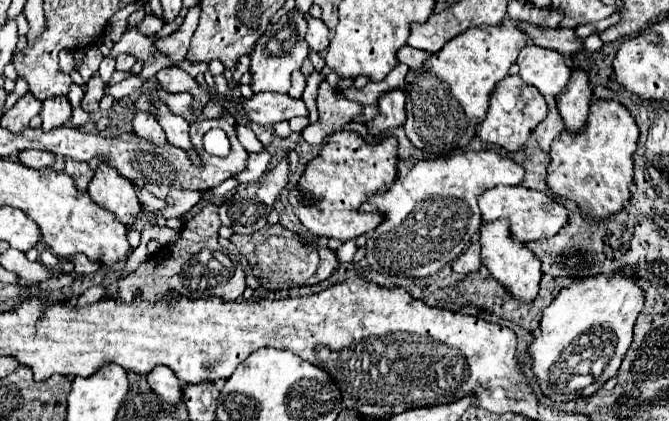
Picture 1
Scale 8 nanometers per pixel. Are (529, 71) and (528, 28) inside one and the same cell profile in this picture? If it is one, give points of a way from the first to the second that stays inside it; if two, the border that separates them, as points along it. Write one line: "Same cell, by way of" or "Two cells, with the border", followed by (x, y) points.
Two cells, with the border (529, 42), (534, 42), (538, 47), (544, 47), (544, 49), (557, 51), (567, 58)

